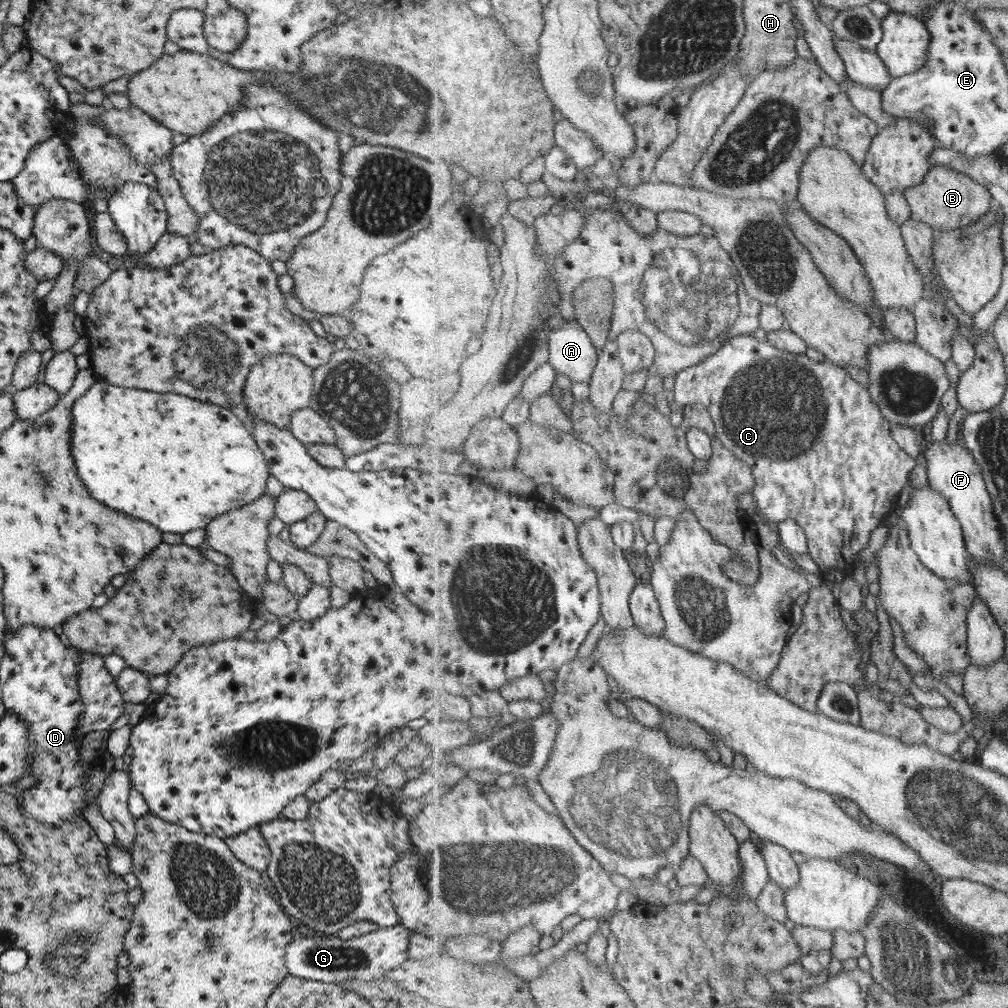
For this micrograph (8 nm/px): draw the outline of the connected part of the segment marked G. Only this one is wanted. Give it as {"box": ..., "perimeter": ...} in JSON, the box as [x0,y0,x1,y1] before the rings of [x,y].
{"box":[284,924,409,984],"perimeter":[[[401,924],[378,927],[373,932],[349,940],[341,940],[334,935],[320,936],[296,931],[284,948],[285,969],[290,976],[333,984],[351,979],[383,979],[385,972],[394,969],[406,959],[409,933]]]}

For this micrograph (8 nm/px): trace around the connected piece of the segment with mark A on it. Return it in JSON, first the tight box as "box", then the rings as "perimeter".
{"box":[549,320,599,384],"perimeter":[[[578,320],[564,321],[549,336],[550,363],[572,382],[589,384],[599,354],[588,332]]]}

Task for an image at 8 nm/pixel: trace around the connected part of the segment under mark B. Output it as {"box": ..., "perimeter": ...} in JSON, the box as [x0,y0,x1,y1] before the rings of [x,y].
{"box":[904,166,993,233],"perimeter":[[[931,166],[924,181],[904,191],[915,221],[925,222],[938,233],[962,230],[987,215],[993,206],[991,191],[967,173],[945,166]]]}

